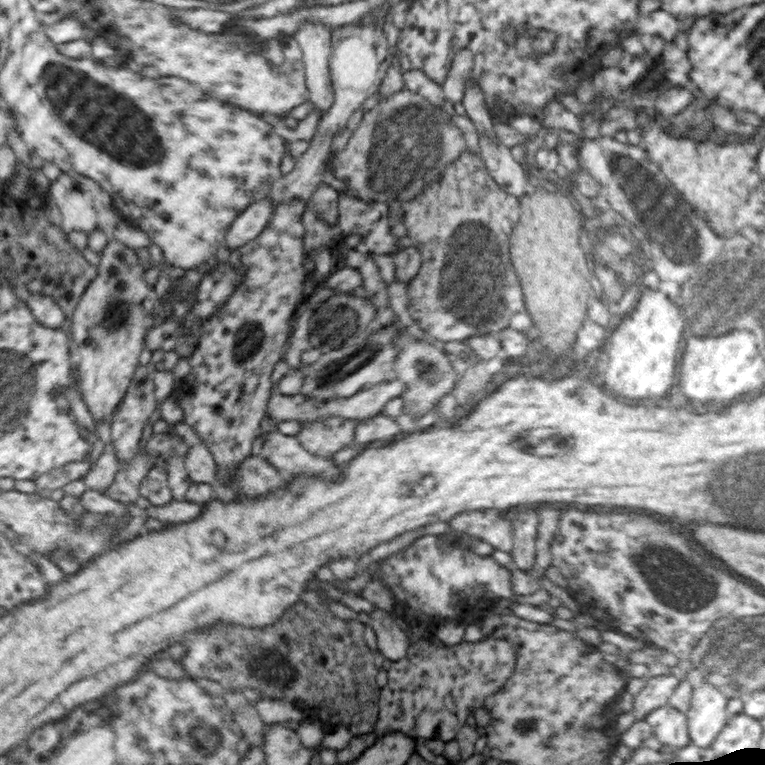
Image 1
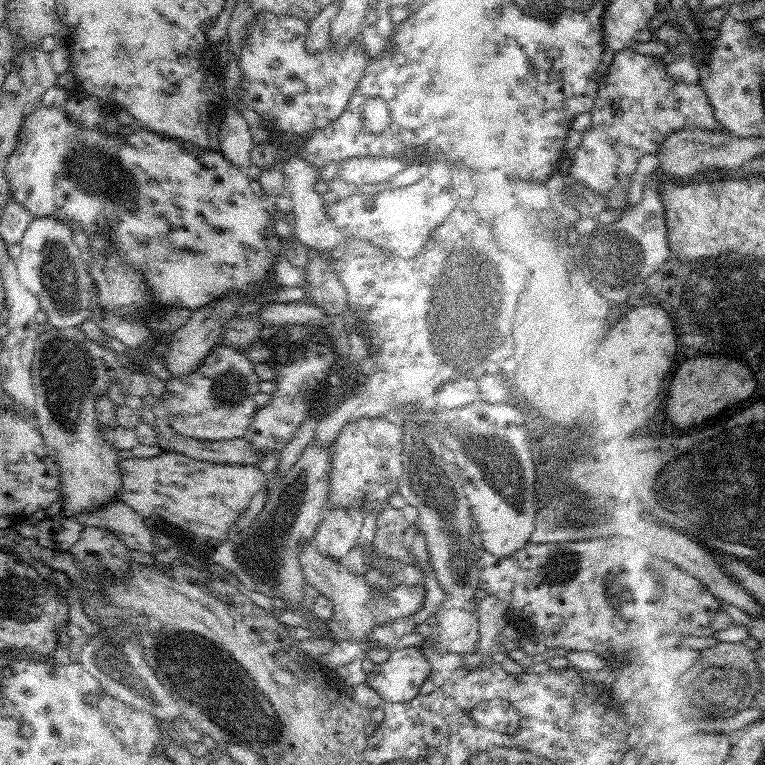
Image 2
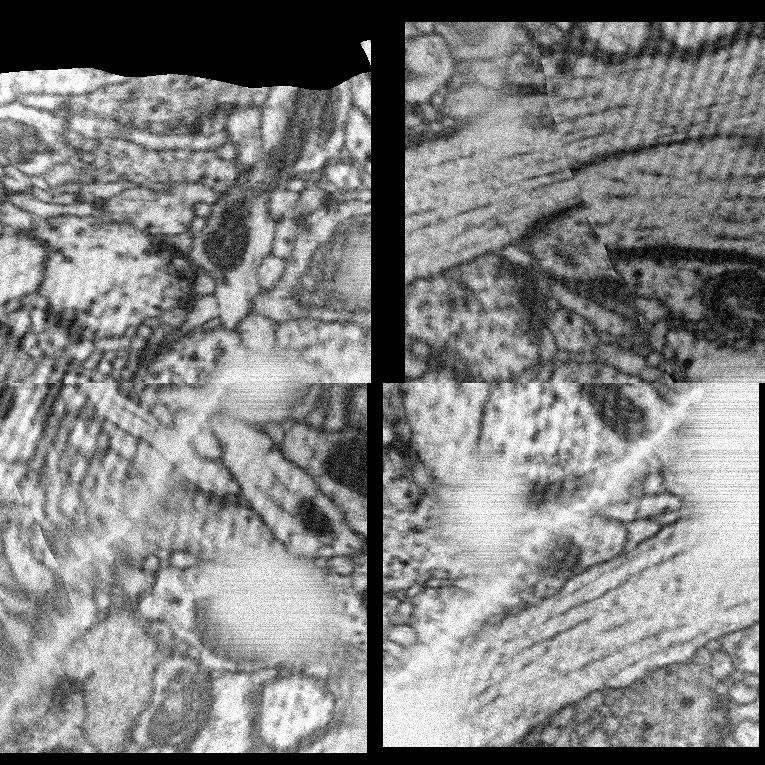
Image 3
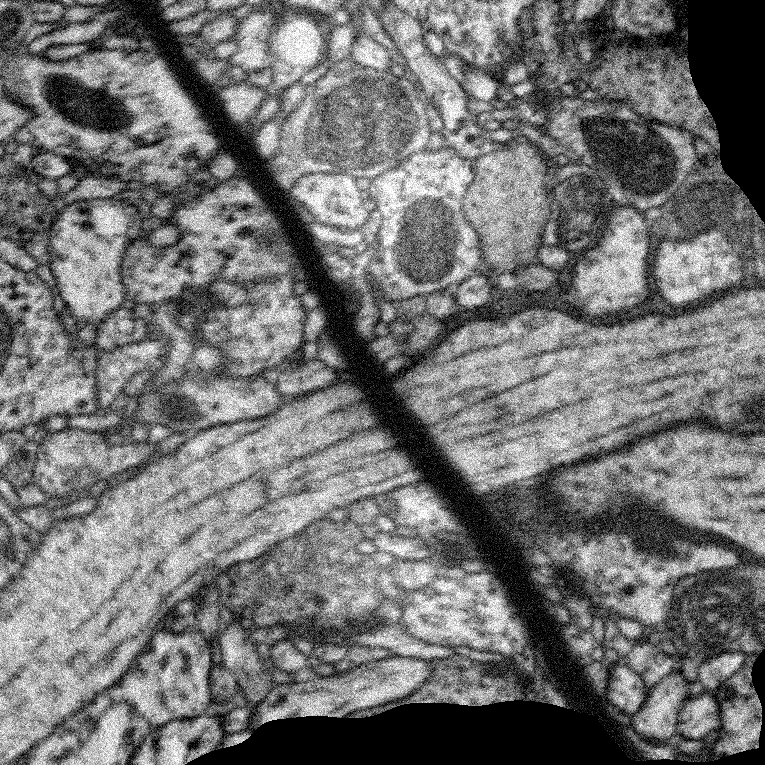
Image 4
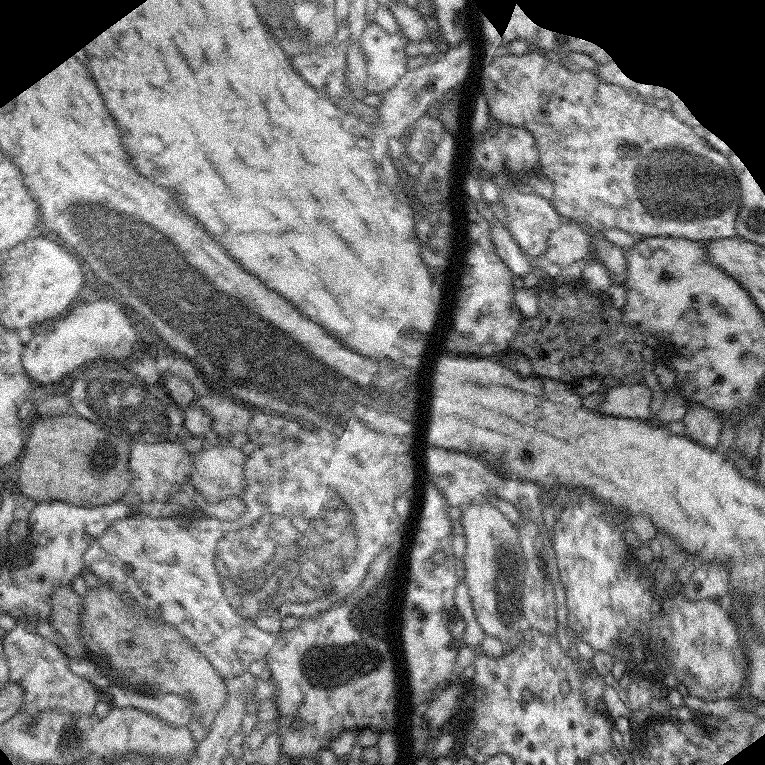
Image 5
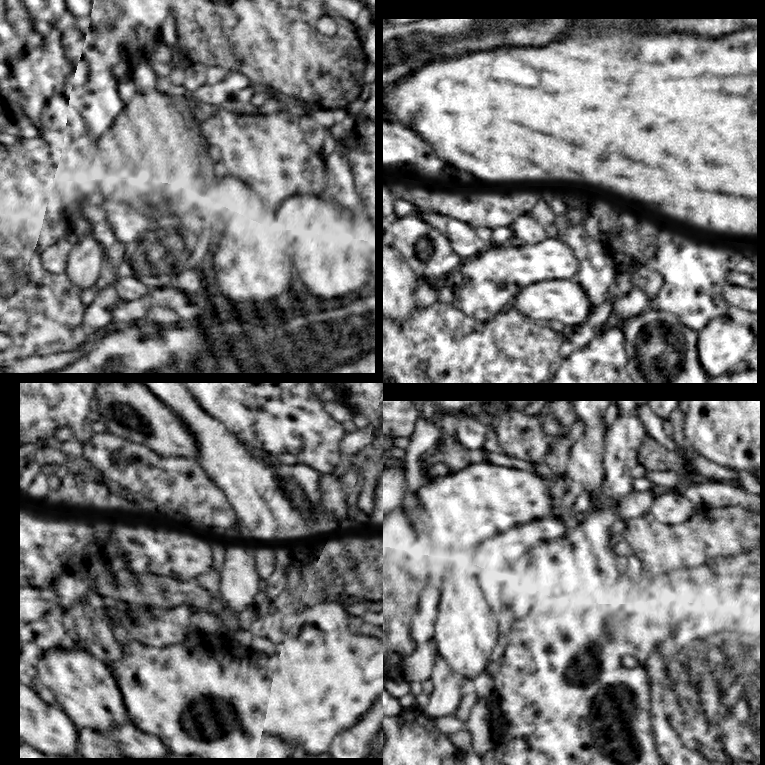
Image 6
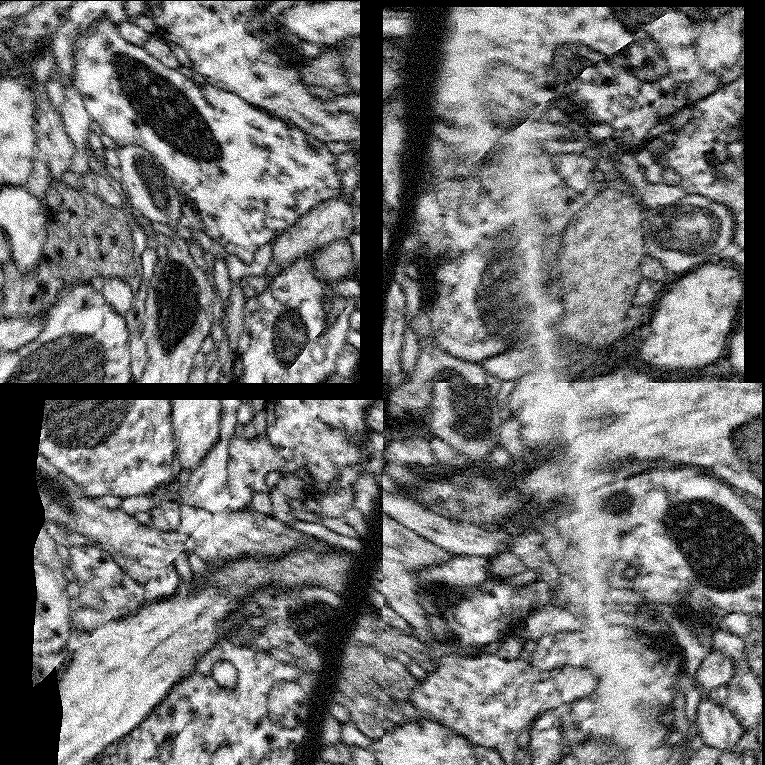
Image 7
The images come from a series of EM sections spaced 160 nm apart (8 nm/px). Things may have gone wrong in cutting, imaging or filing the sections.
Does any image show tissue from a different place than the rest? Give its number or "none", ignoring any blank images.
none

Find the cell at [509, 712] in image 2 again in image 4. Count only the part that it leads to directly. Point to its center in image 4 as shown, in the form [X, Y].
[490, 613]

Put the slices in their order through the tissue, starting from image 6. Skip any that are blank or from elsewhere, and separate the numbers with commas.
6, 5, 3, 4, 1, 7, 2

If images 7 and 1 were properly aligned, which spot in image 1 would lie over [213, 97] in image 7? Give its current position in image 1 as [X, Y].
[166, 99]

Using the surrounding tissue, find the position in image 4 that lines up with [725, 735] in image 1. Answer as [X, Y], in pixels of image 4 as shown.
[686, 717]

